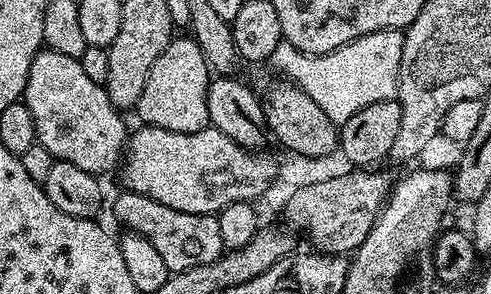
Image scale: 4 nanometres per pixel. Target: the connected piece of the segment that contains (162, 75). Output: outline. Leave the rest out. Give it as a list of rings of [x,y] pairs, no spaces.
[[[190,37],[172,38],[169,45],[153,61],[149,69],[149,81],[145,81],[145,93],[141,93],[137,114],[139,123],[148,127],[169,129],[173,133],[197,133],[209,126],[209,105],[207,104],[207,86],[213,75],[207,66],[205,57]]]

